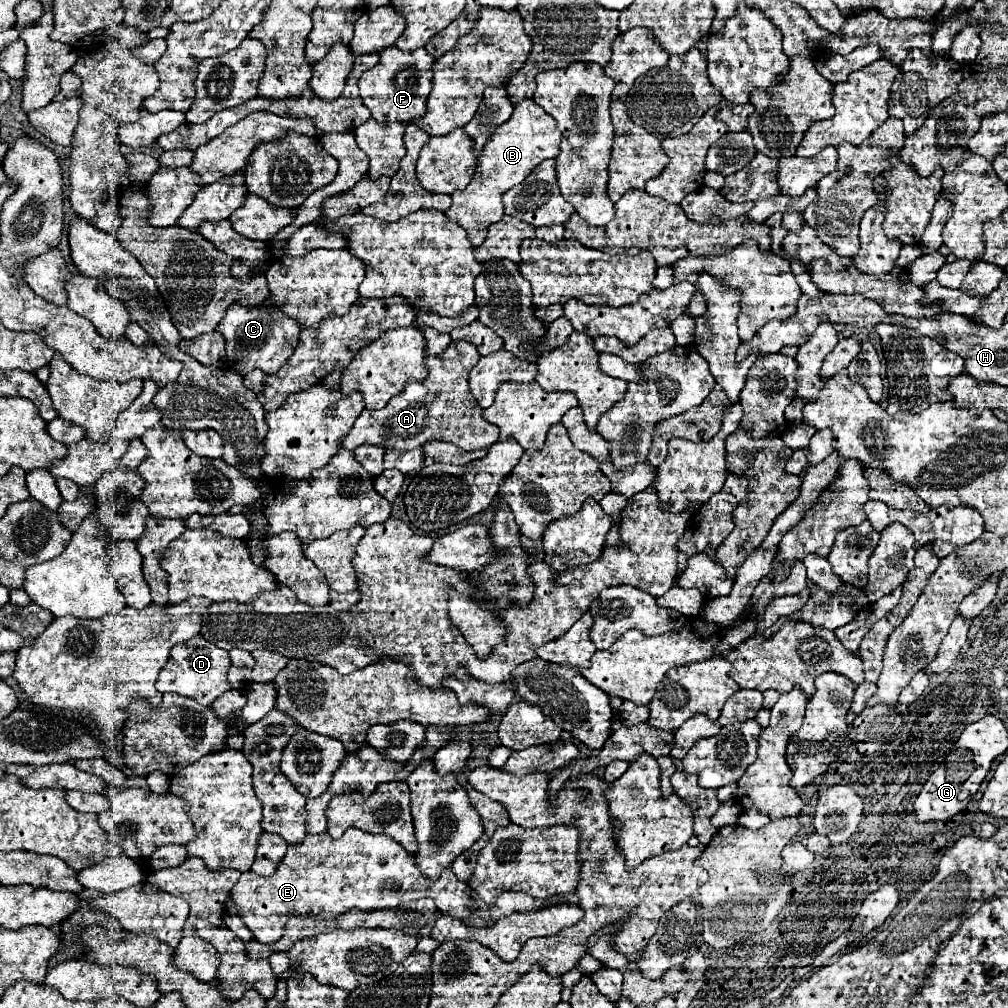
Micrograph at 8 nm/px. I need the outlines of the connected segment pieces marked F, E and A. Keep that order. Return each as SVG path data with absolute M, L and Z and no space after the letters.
M397 46L385 48L381 52L381 62L367 70L359 80L359 92L365 106L371 110L371 116L377 122L413 122L427 112L427 96L431 90L433 78L433 56L425 48L407 54Z
M347 828L339 840L333 840L329 834L307 834L297 846L287 844L287 854L279 862L273 876L263 878L253 872L243 872L229 898L235 898L233 904L237 906L241 920L261 944L277 942L281 938L281 928L293 914L319 914L323 918L335 918L351 908L397 908L407 900L431 898L441 912L451 914L453 918L469 920L475 916L491 922L511 912L537 912L553 900L563 902L561 894L539 900L507 890L501 898L497 898L497 902L485 904L475 900L473 890L467 882L457 880L451 868L445 868L437 880L431 880L417 870L415 856L401 848L399 842L389 836L373 836L357 828Z
M451 342L441 354L427 356L425 366L429 370L425 382L409 382L397 398L391 398L381 410L363 410L355 420L351 432L343 438L341 446L355 450L369 442L383 448L415 450L429 440L453 442L461 450L483 450L497 442L499 430L491 422L485 422L483 408L477 406L469 392L467 376L477 364L477 348L469 342Z

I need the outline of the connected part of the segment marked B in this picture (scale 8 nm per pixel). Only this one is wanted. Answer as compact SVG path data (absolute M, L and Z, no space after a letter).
M531 98L521 100L519 104L515 104L513 116L505 124L501 124L485 144L471 184L465 190L457 190L451 194L453 204L445 212L445 216L453 218L461 228L465 228L471 244L479 246L485 240L489 224L497 222L503 216L503 192L521 184L523 178L529 176L539 162L547 158L557 158L559 144L561 132L557 130L555 120Z

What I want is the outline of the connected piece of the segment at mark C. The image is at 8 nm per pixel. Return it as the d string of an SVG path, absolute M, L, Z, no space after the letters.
M261 302L257 306L229 306L217 330L225 336L229 368L245 376L255 368L263 370L265 374L275 374L297 348L301 326L297 326L293 318L285 318L285 314L277 310L277 306L265 306L265 302Z

